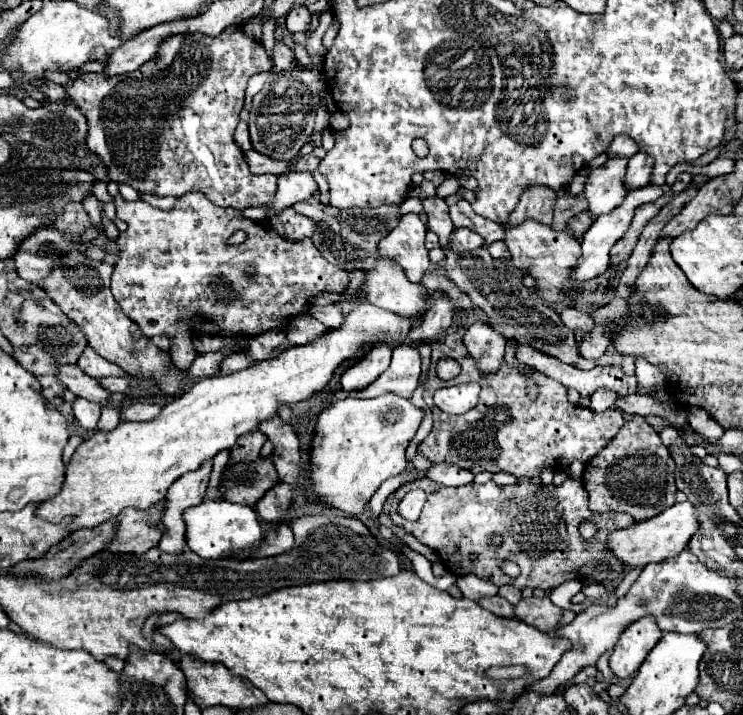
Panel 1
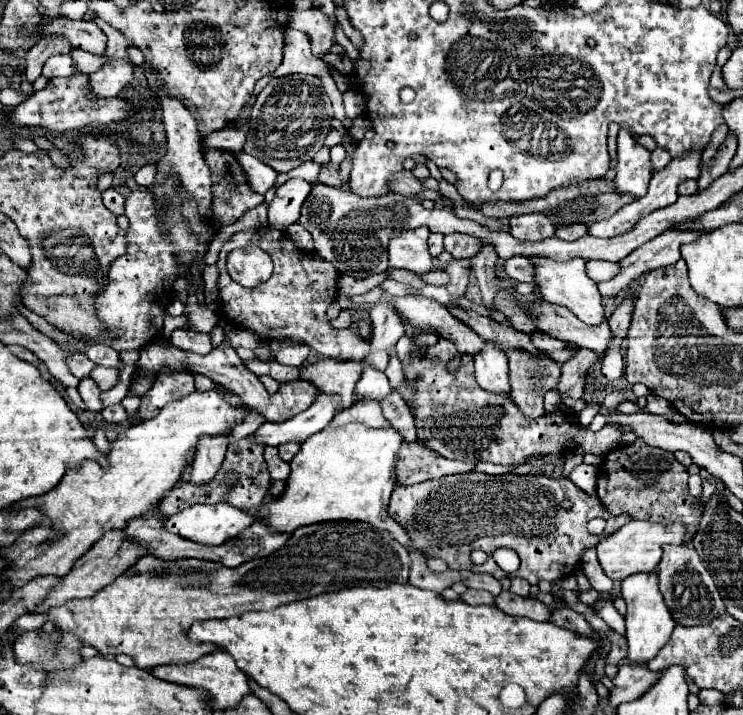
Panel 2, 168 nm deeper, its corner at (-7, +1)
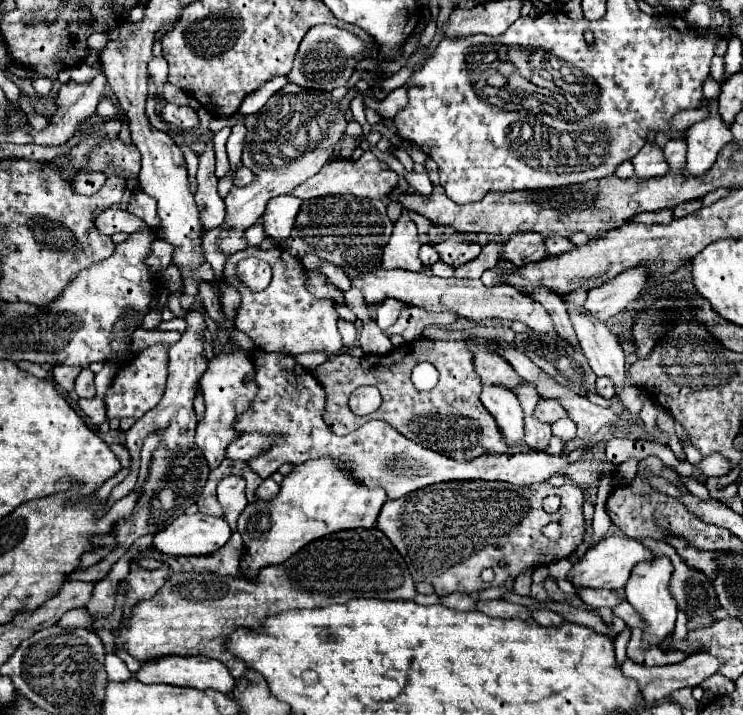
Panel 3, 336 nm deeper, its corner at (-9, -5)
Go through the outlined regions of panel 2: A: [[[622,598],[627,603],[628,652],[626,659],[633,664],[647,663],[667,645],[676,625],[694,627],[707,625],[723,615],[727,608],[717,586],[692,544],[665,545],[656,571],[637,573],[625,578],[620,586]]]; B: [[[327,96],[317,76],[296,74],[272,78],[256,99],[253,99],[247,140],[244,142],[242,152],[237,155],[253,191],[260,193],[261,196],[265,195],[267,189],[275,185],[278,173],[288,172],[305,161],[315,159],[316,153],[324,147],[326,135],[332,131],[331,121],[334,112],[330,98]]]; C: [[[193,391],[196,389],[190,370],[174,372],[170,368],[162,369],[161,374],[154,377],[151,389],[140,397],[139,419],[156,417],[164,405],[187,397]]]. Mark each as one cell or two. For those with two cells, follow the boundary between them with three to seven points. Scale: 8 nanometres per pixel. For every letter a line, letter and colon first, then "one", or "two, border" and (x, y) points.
A: two, border (656, 571), (658, 590), (664, 605), (676, 624)
B: two, border (242, 152), (249, 152), (278, 172)
C: one

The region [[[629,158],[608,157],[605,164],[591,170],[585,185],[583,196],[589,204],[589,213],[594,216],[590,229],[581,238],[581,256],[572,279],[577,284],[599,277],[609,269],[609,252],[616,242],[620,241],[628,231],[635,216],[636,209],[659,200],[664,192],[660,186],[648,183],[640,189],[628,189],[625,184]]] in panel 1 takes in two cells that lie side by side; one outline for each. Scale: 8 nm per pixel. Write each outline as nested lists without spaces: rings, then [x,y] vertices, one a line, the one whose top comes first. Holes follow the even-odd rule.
[[[608,157],[605,164],[591,170],[583,196],[589,204],[589,213],[597,217],[615,210],[628,195],[625,184],[629,158]]]
[[[648,183],[648,185],[641,187],[640,189],[629,189],[626,199],[623,204],[620,204],[615,210],[611,210],[608,214],[601,214],[594,217],[593,223],[590,229],[583,234],[581,238],[581,256],[578,259],[578,265],[576,269],[573,269],[572,279],[577,284],[599,277],[609,269],[609,252],[614,247],[616,242],[620,241],[624,234],[628,231],[630,223],[635,216],[636,209],[640,206],[648,205],[656,202],[660,197],[664,195],[660,186]]]

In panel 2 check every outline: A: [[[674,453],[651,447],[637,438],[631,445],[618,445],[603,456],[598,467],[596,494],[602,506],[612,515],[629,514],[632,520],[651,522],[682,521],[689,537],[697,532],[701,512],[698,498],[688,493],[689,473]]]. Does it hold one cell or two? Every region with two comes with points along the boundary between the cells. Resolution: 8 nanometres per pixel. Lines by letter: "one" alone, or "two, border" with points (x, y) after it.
A: one

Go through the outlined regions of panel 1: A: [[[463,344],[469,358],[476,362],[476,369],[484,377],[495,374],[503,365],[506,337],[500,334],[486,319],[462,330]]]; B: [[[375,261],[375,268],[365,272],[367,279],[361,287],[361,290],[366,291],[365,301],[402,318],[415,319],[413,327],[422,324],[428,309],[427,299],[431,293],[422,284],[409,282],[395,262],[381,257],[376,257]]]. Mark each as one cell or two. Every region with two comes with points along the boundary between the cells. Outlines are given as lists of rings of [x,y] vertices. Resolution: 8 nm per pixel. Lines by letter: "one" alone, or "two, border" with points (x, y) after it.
A: one
B: one

